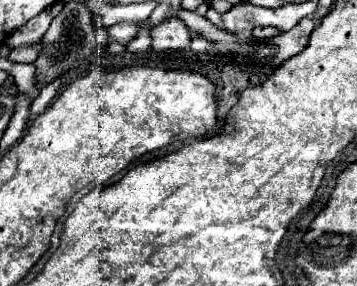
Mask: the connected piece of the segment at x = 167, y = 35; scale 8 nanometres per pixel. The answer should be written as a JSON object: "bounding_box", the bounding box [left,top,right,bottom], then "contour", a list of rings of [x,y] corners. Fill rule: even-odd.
{"bounding_box":[151,18,191,54],"contour":[[[179,18],[165,20],[157,28],[153,28],[151,30],[151,38],[153,38],[151,48],[157,54],[165,54],[169,50],[185,50],[191,44],[189,28]]]}

